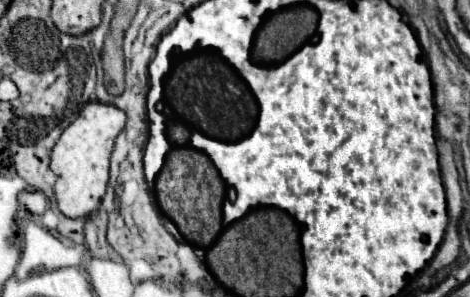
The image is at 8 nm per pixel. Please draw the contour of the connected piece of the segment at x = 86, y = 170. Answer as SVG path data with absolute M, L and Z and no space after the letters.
M87 102L79 116L63 130L51 152L51 170L57 176L55 198L59 210L69 218L87 216L99 208L109 182L109 154L117 134L123 130L127 116L111 104Z

